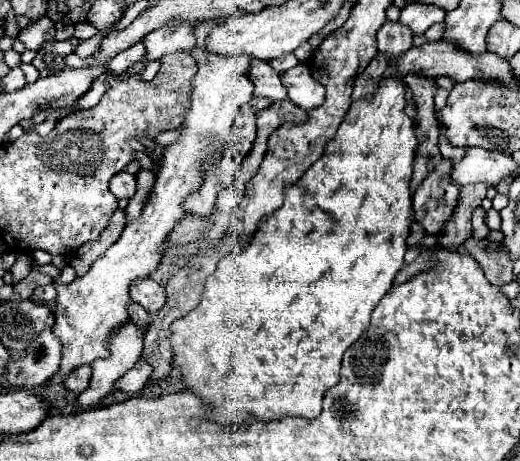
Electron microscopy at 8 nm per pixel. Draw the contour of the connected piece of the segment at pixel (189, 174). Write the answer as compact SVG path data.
M205 52L207 56L207 64L199 64L199 72L195 74L195 78L191 80L191 86L193 86L193 92L191 92L191 108L189 112L185 114L185 128L183 128L183 134L179 136L179 140L171 146L167 146L167 152L165 152L165 158L163 158L163 164L161 164L161 170L157 172L157 182L153 186L153 194L149 198L149 202L143 206L143 212L141 216L127 224L121 238L101 256L93 262L91 270L79 278L79 280L73 280L71 284L57 284L57 322L53 326L53 332L57 332L57 338L61 338L61 344L63 344L63 350L61 350L61 366L59 366L59 372L47 382L47 394L45 394L45 406L49 408L65 408L67 406L67 390L65 390L65 374L71 374L77 366L83 366L83 364L91 364L93 360L97 358L107 358L109 356L109 350L105 348L105 340L111 336L111 332L121 326L123 322L129 320L129 304L133 302L129 298L129 284L137 278L147 278L155 268L157 264L161 262L161 254L163 250L167 248L165 246L165 240L169 236L169 232L173 230L173 226L185 218L185 210L181 208L181 202L185 200L185 196L193 190L199 190L201 186L201 178L203 178L203 172L199 170L199 164L201 160L211 160L215 158L215 152L221 150L227 142L229 142L229 134L231 134L231 126L233 126L233 120L235 120L235 114L237 110L251 100L253 96L253 84L251 80L247 78L247 70L249 70L249 64L251 64L251 58L229 58L229 56L217 56L217 54L209 54Z

